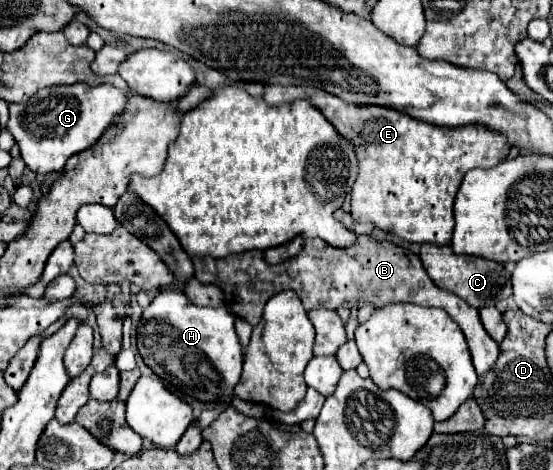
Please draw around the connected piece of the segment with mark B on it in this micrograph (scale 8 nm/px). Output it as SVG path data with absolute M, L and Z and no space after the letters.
M359 236L353 250L339 250L315 238L315 240L305 240L301 254L279 264L269 264L263 252L251 250L251 252L229 254L225 258L219 258L217 270L219 270L217 284L225 292L227 308L235 316L245 318L251 326L255 326L261 320L267 300L277 290L295 290L307 310L313 308L337 310L339 306L359 308L357 304L361 302L371 302L375 308L381 308L391 302L413 302L421 306L443 308L453 320L457 320L457 324L461 326L467 338L477 376L485 376L485 372L493 368L499 356L499 344L485 332L479 318L479 310L469 306L459 296L437 288L433 280L427 276L425 268L421 266L419 256L389 240L377 242L369 236Z

